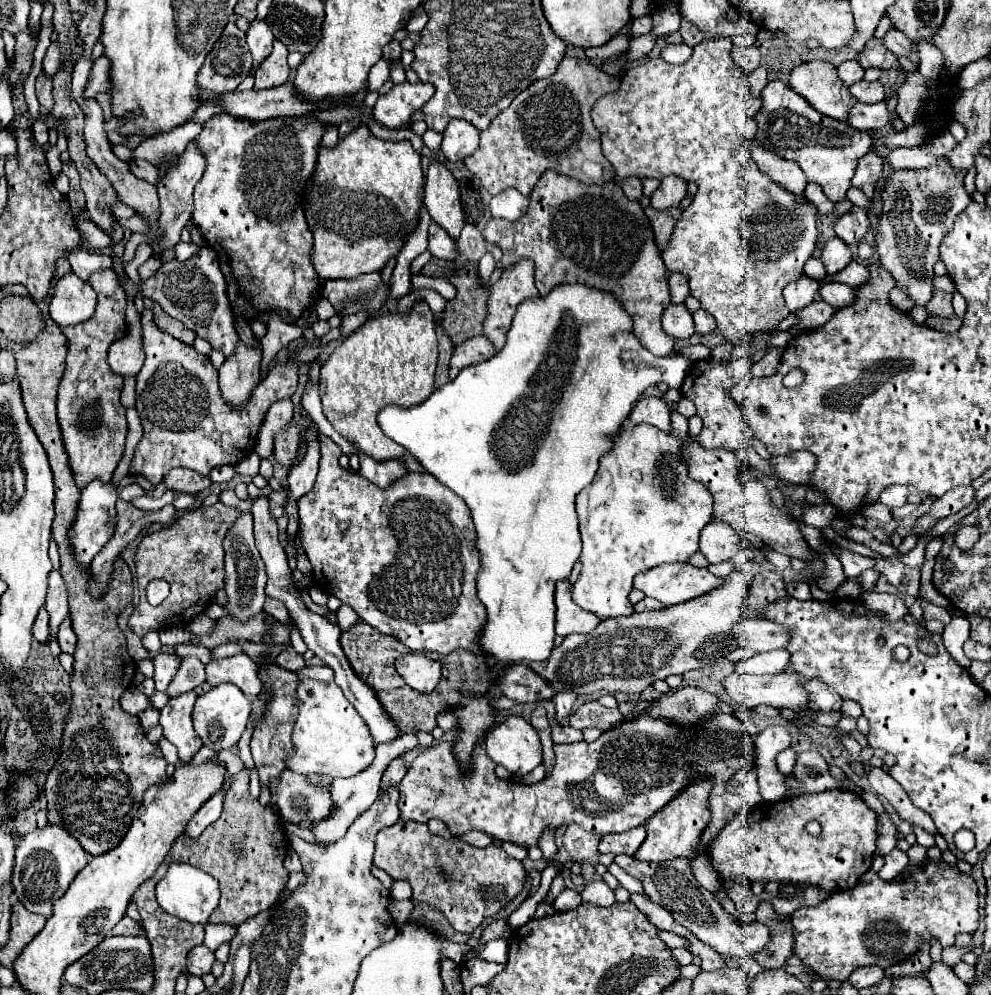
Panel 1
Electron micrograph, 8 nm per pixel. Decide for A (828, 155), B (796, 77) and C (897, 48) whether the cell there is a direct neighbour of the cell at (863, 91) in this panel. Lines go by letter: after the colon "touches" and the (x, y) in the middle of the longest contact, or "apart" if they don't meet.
A: apart
B: touches (852, 94)
C: apart

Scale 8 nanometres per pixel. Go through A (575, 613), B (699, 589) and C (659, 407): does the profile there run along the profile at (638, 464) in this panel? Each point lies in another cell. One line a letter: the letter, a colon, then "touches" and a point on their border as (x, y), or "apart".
A: touches (582, 607)
B: touches (656, 566)
C: touches (657, 427)

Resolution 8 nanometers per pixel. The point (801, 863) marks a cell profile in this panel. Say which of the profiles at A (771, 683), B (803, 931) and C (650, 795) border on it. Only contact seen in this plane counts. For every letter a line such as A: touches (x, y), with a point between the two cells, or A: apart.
A: apart
B: touches (853, 885)
C: touches (721, 829)

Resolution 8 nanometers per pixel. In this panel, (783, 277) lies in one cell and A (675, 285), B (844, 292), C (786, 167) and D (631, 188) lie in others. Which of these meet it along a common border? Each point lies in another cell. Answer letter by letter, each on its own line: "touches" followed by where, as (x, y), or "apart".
A: touches (687, 278)
B: apart
C: touches (768, 174)
D: touches (630, 176)

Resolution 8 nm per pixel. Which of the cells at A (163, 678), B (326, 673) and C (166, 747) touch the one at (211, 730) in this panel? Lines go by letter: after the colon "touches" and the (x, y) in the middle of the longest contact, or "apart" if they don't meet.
A: apart
B: apart
C: apart

